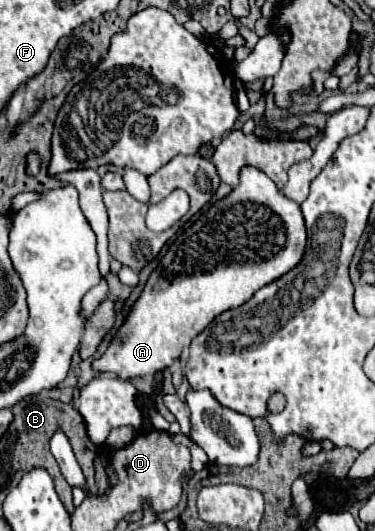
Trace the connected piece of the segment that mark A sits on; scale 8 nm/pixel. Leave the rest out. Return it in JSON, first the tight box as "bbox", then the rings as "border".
{"bbox":[93,168,306,380],"border":[[[242,168],[242,172],[240,172],[240,184],[238,184],[226,198],[222,198],[222,200],[218,200],[214,206],[210,206],[210,208],[204,212],[204,216],[200,216],[194,224],[190,224],[184,232],[180,232],[180,236],[176,236],[176,238],[172,240],[172,244],[170,244],[168,254],[166,254],[164,260],[168,260],[170,266],[178,266],[178,268],[180,268],[180,266],[186,266],[186,268],[180,268],[180,272],[170,272],[170,268],[164,266],[164,268],[158,268],[158,270],[154,270],[154,272],[150,274],[150,278],[148,278],[148,282],[146,282],[146,288],[144,288],[144,294],[142,294],[140,300],[136,302],[134,310],[130,311],[126,320],[127,323],[124,323],[119,328],[119,331],[103,356],[93,362],[93,368],[99,372],[116,374],[122,380],[130,380],[130,378],[144,376],[144,374],[150,374],[150,376],[152,376],[154,372],[164,370],[166,366],[170,366],[170,364],[182,354],[182,350],[192,342],[192,338],[194,338],[198,332],[202,332],[218,314],[222,314],[224,310],[241,306],[246,300],[252,298],[252,294],[254,294],[256,290],[260,290],[262,286],[266,286],[266,284],[274,282],[276,278],[284,276],[288,270],[292,270],[292,266],[298,266],[298,264],[300,264],[300,258],[304,256],[304,246],[306,246],[306,226],[304,226],[304,218],[302,218],[300,206],[298,206],[296,202],[288,200],[284,194],[280,194],[278,188],[276,188],[276,184],[274,184],[264,172],[260,172],[260,170],[256,170],[256,168]]]}

